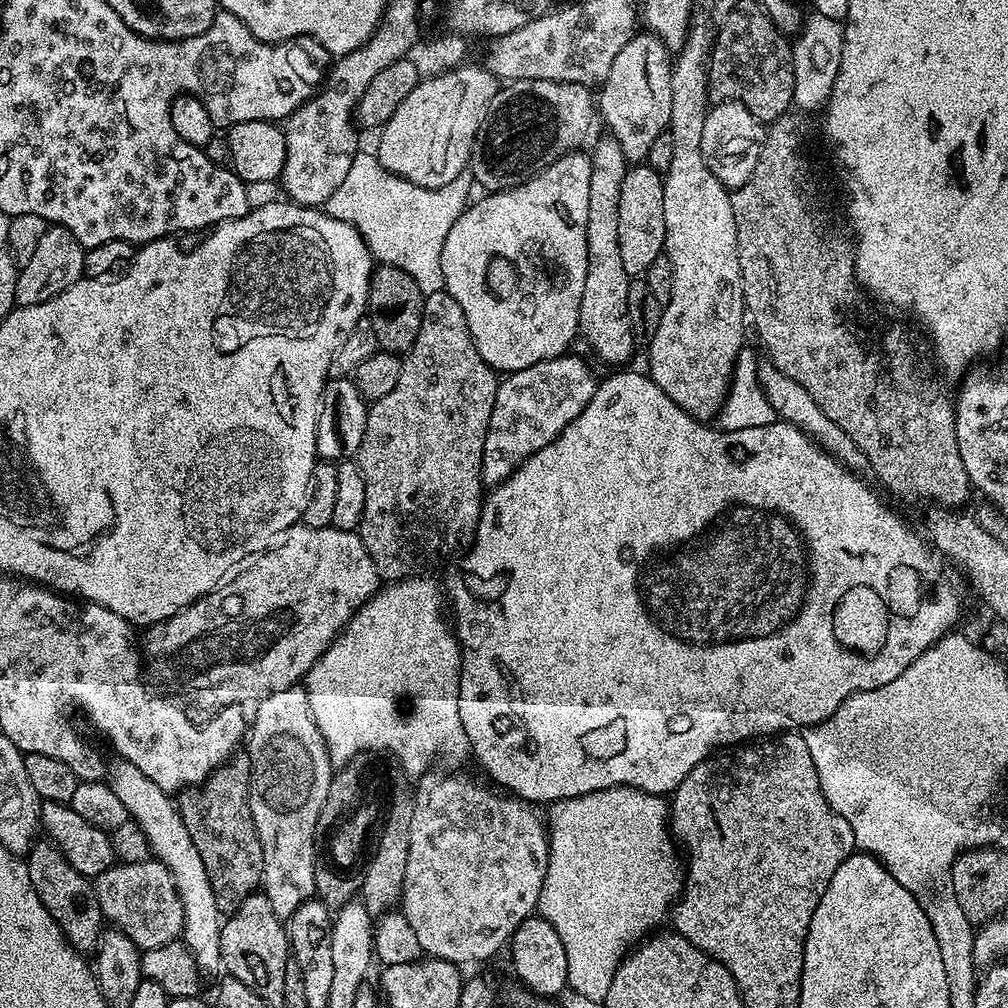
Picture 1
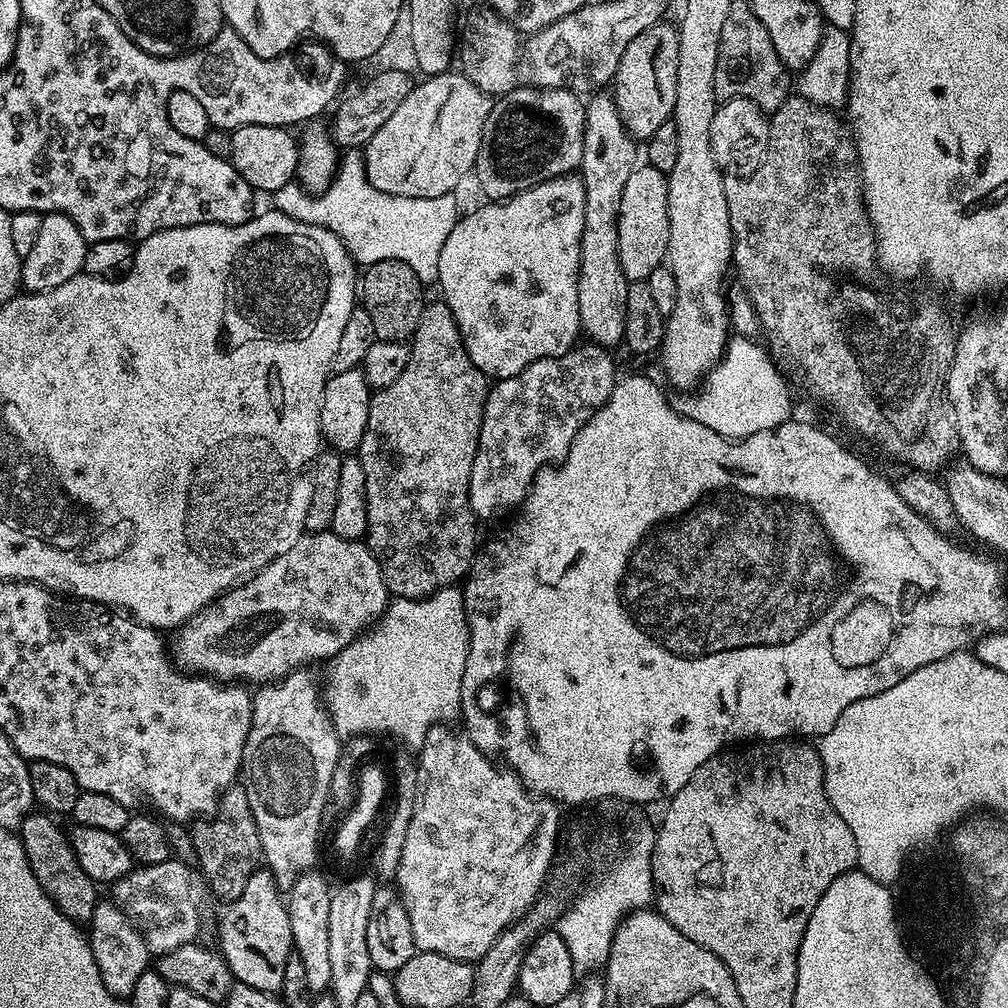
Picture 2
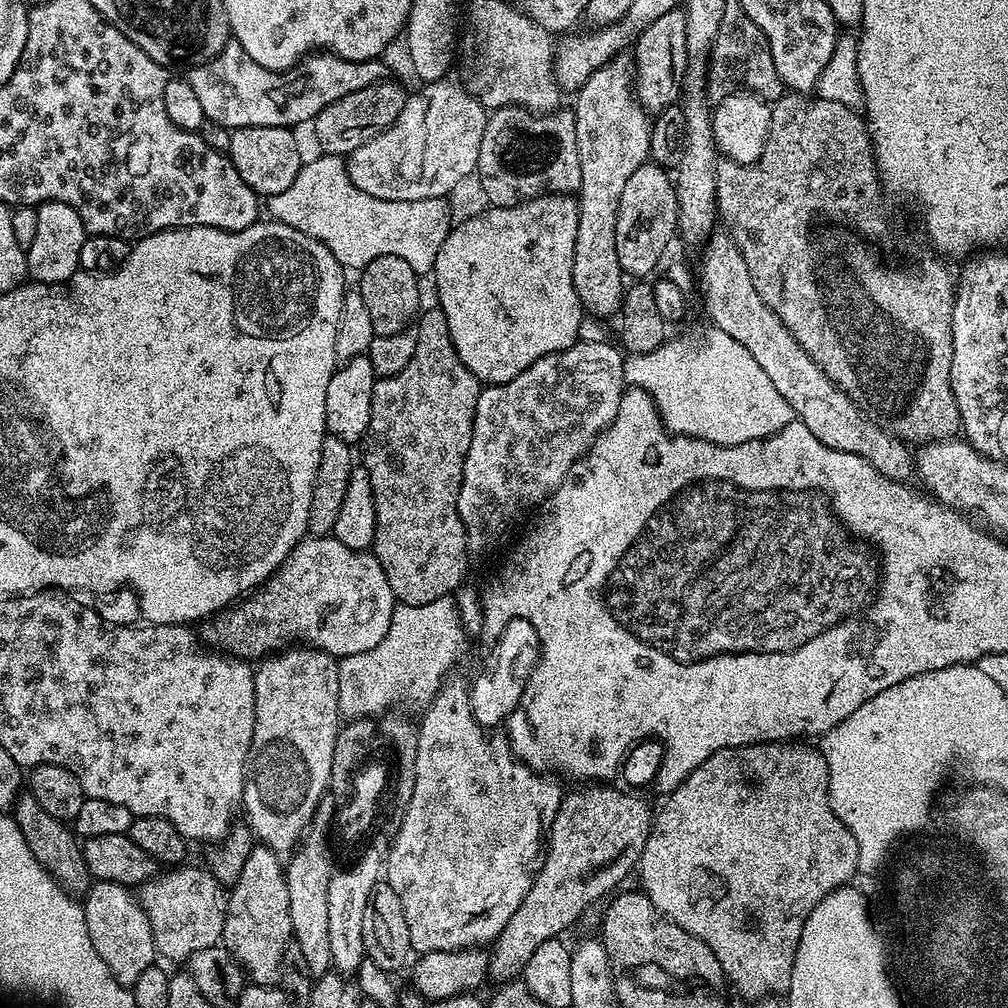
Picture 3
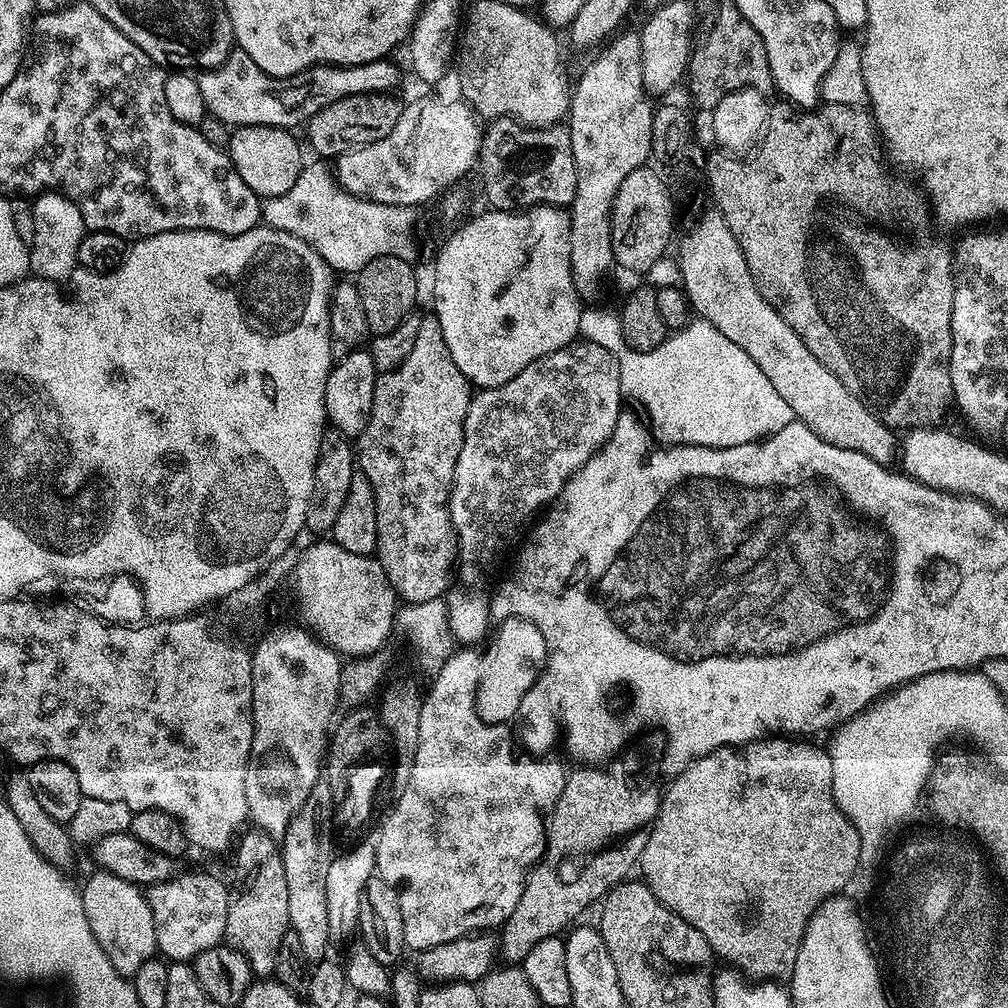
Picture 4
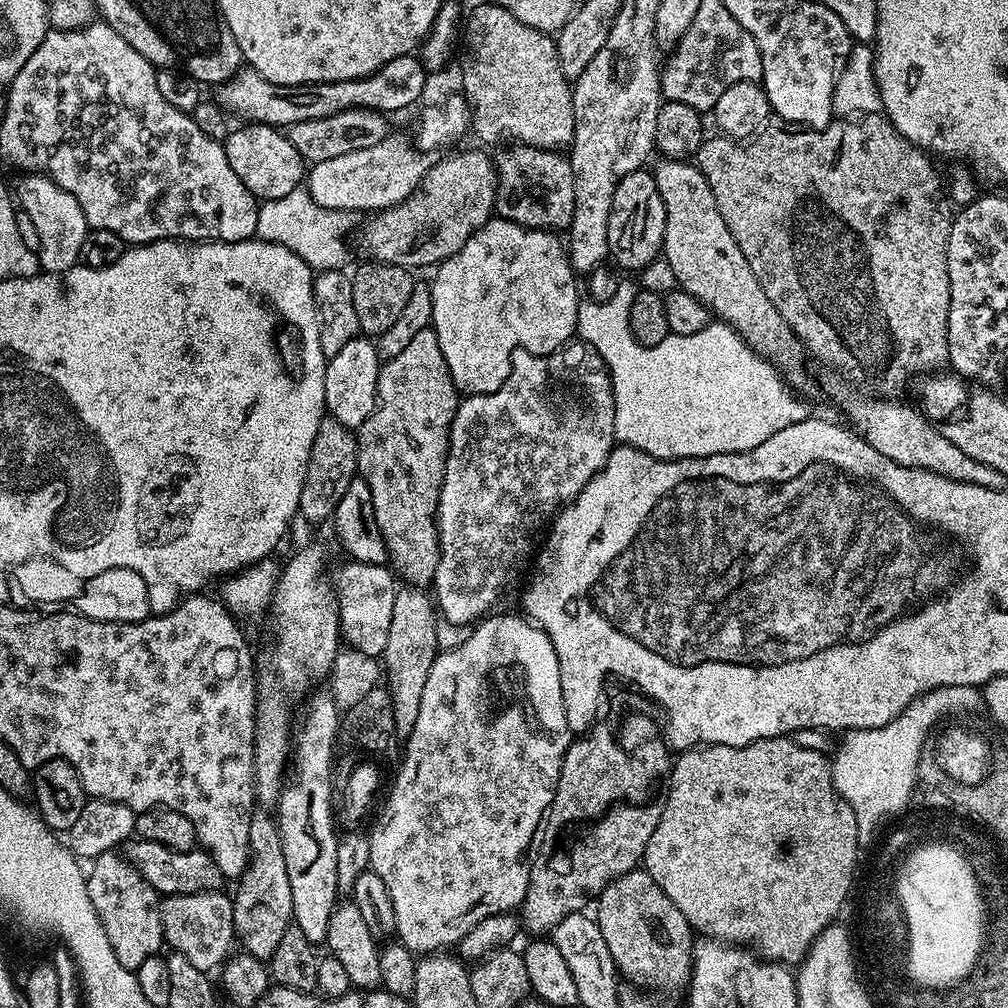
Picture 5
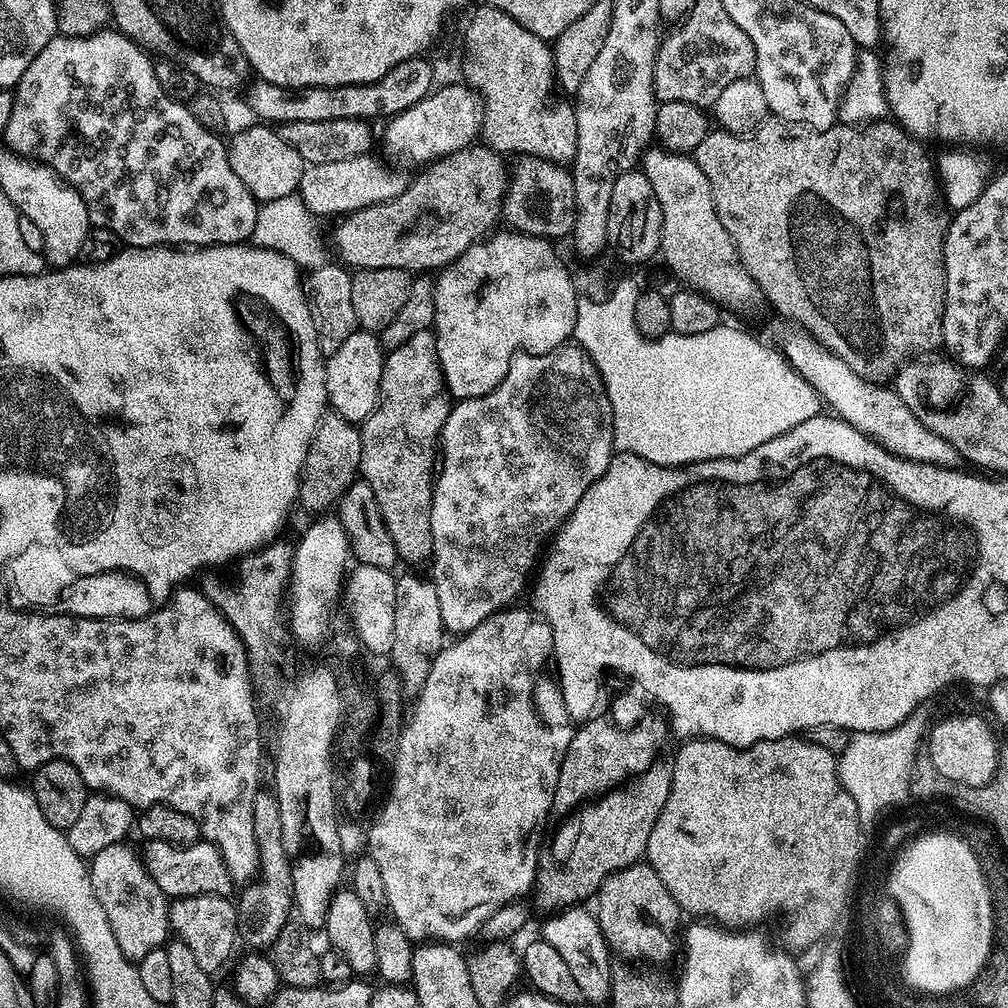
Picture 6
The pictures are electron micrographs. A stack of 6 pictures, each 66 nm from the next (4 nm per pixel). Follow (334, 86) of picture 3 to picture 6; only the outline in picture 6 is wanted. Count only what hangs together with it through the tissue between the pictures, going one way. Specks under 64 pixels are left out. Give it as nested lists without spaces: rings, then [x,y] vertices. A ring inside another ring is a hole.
[[[427,59],[407,60],[390,70],[376,84],[351,84],[337,88],[283,88],[277,84],[253,83],[252,108],[259,119],[273,125],[290,122],[330,122],[331,120],[375,121],[375,116],[391,118],[405,112],[433,91],[432,66]]]

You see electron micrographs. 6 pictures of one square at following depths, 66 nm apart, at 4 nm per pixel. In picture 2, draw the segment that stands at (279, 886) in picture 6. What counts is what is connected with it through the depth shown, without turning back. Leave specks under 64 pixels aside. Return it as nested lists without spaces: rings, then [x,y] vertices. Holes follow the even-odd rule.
[[[258,870],[250,874],[250,880],[237,900],[225,908],[228,909],[220,920],[218,951],[230,966],[233,977],[254,990],[279,993],[286,974],[286,958],[290,958],[294,950],[290,914],[282,890],[267,870]]]

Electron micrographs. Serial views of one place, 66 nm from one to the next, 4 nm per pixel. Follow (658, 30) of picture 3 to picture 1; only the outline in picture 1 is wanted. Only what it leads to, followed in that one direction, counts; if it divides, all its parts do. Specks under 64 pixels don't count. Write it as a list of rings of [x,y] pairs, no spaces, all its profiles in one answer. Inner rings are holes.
[[[644,30],[630,38],[618,53],[610,74],[598,88],[598,116],[604,119],[607,135],[618,142],[622,154],[630,162],[647,161],[654,138],[668,128],[670,122],[670,78],[673,61],[670,49],[659,36]]]

